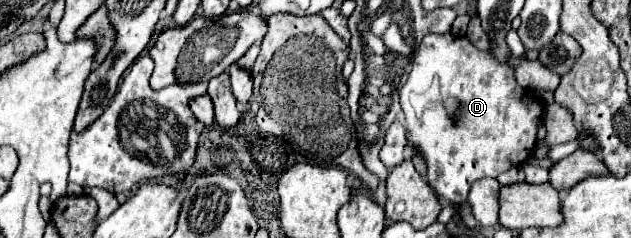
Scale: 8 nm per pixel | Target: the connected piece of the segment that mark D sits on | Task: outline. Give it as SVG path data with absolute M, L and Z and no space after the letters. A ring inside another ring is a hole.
M428 34L418 46L408 82L400 92L400 104L408 126L408 146L426 160L428 184L454 204L468 198L472 182L480 178L498 178L502 172L524 164L536 148L536 134L542 126L544 102L518 86L510 66L500 64L492 52L478 50L466 36Z

